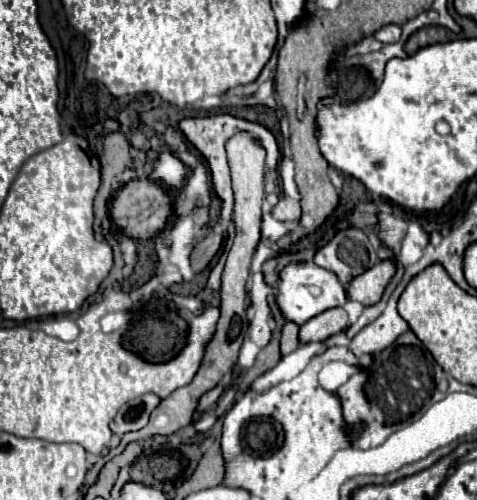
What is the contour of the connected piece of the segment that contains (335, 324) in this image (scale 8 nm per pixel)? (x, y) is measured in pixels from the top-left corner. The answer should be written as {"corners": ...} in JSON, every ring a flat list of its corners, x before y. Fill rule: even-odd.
{"corners":[[329,308,317,314,315,318,307,320,299,330,299,338,303,344,315,342,315,340,327,340,329,336,345,330,347,324,349,324,347,312,343,308]]}

